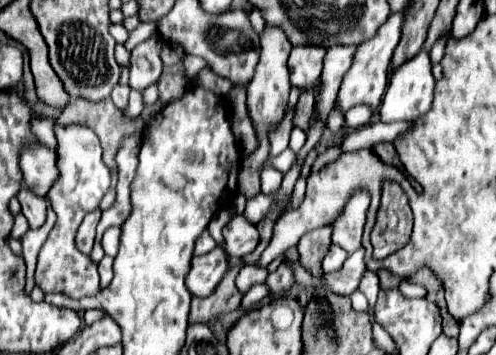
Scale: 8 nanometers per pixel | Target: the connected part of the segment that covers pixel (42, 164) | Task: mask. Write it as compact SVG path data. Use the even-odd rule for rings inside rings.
M43 144L39 148L29 148L21 154L21 172L25 186L41 196L47 198L51 186L57 182L59 170L57 170L57 156L53 150L47 150Z

